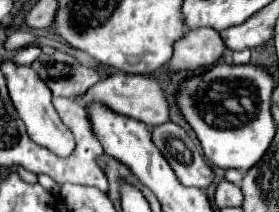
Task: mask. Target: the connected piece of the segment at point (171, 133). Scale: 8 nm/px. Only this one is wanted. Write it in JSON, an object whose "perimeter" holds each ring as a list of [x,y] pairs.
{"perimeter":[[[165,122],[161,126],[155,126],[151,134],[155,146],[167,158],[183,186],[195,186],[205,190],[213,184],[213,168],[205,162],[197,142],[191,136],[187,136],[187,132],[181,126]]]}

